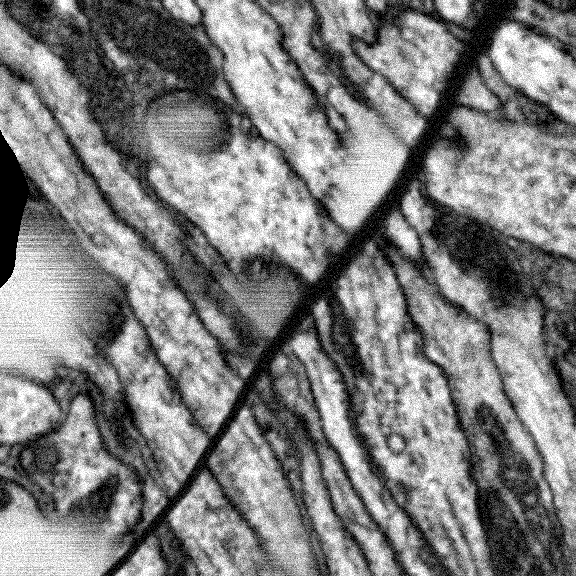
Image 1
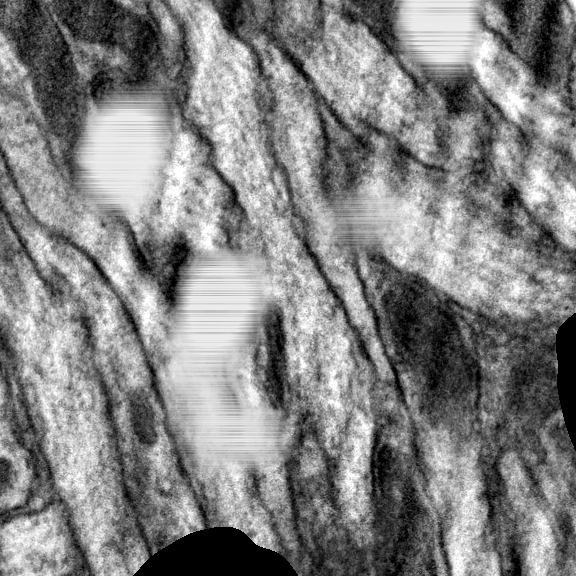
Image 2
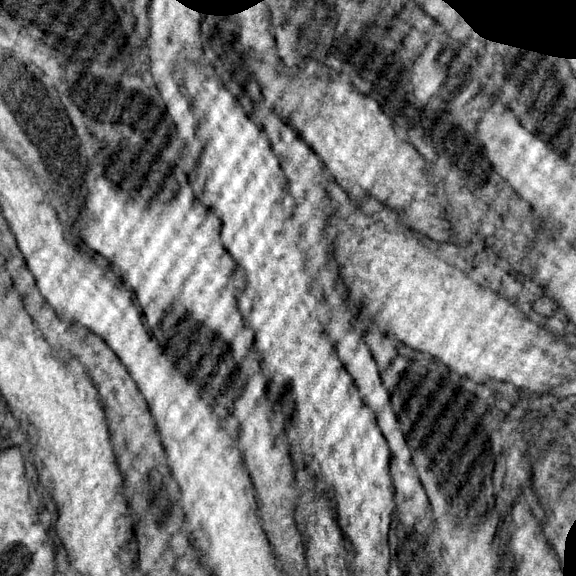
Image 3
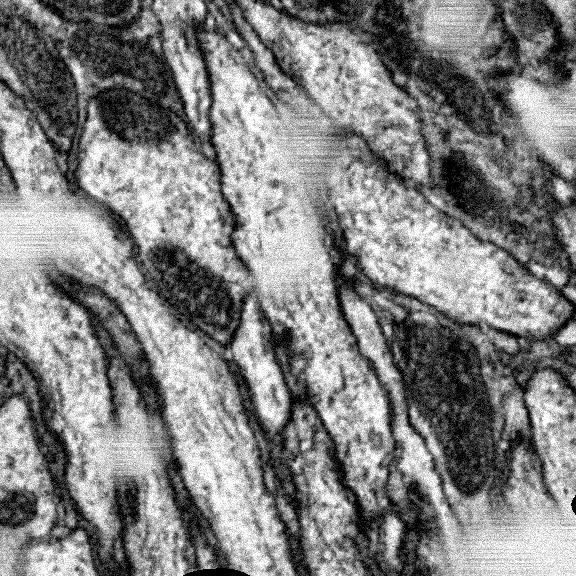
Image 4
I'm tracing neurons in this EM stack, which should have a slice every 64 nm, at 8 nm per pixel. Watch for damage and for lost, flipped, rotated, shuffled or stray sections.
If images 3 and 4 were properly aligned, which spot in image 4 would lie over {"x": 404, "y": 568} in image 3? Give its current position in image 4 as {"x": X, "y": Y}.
{"x": 404, "y": 518}

